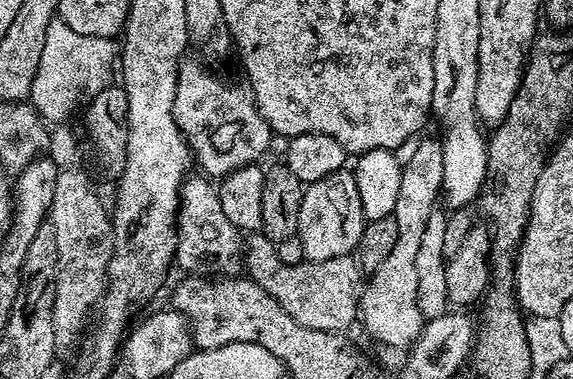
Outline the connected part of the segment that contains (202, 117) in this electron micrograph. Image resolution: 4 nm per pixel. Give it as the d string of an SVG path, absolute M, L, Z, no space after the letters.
M180 62L177 96L173 102L173 116L194 161L198 165L200 162L208 175L216 176L258 163L271 146L273 131L255 106L255 93L250 85L226 82L221 75L203 70L204 63L199 62Z

